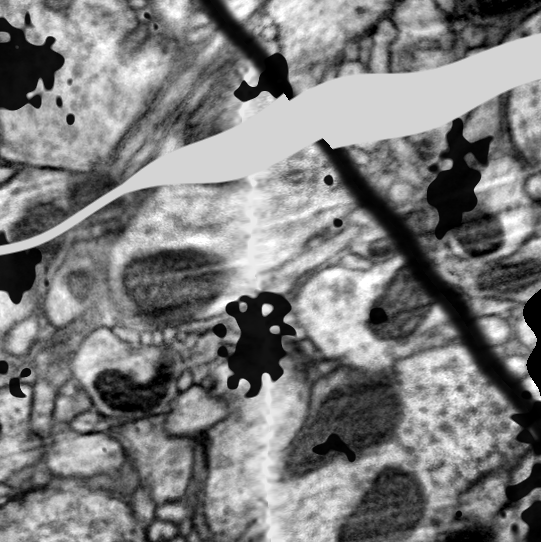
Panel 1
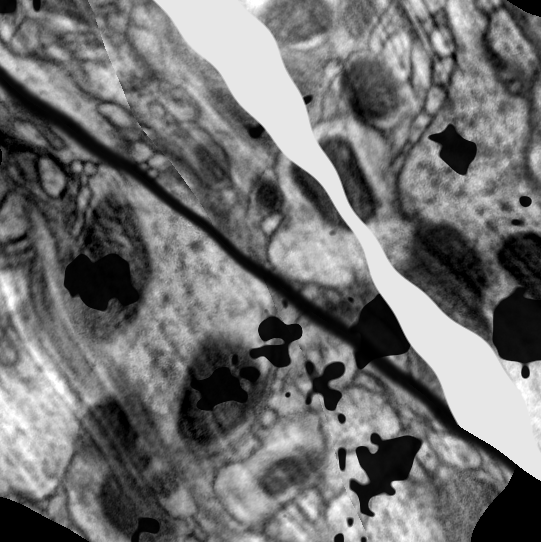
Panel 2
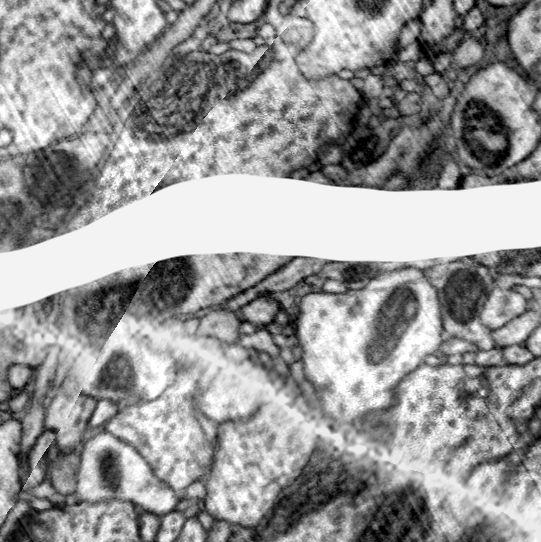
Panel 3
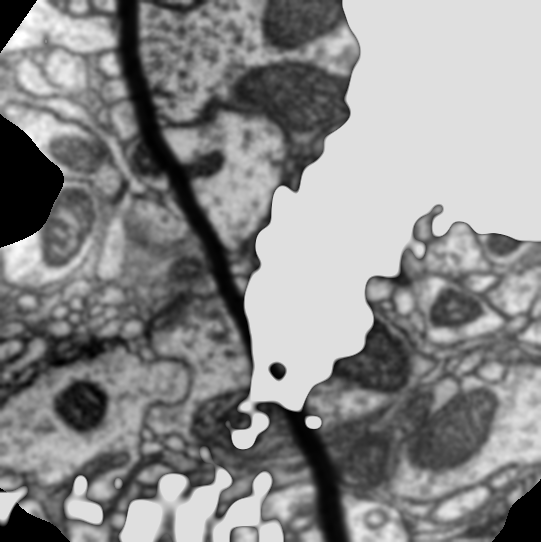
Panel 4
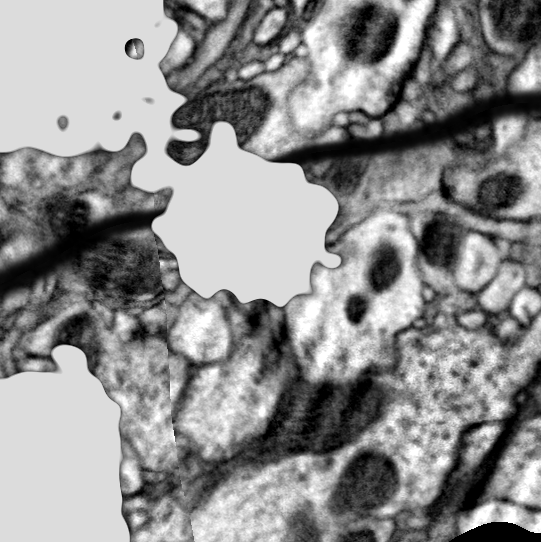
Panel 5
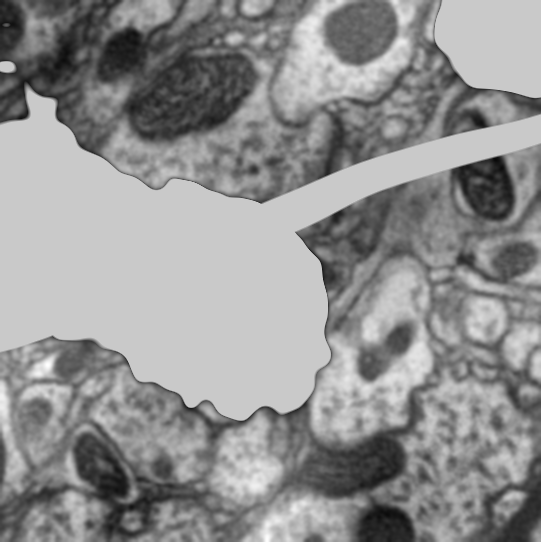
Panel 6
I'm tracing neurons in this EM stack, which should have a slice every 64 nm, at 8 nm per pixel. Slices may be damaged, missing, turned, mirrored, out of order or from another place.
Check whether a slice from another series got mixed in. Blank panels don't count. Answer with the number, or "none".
none

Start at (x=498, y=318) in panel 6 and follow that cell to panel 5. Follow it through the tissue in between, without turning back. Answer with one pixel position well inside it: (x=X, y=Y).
(x=477, y=263)

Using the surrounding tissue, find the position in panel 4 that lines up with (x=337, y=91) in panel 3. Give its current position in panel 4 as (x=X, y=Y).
(x=164, y=343)

